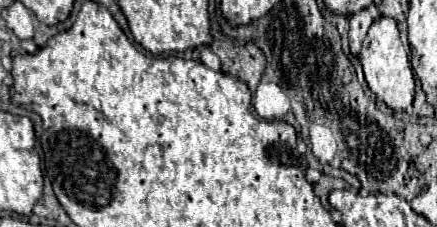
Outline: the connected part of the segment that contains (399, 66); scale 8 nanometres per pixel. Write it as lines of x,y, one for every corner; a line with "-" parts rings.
381,16
379,20
371,24
363,40
359,60
363,64
365,80
369,88
377,94
377,98
381,98
393,110
407,110
411,106
413,94
415,94
415,78
413,78
411,64
409,64
409,56
399,38
399,28
397,28
395,18

